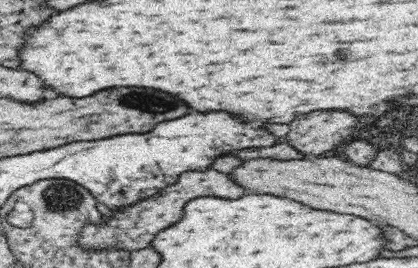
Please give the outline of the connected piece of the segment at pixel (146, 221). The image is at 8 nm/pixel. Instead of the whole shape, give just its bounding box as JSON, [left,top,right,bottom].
[79,168,245,250]

